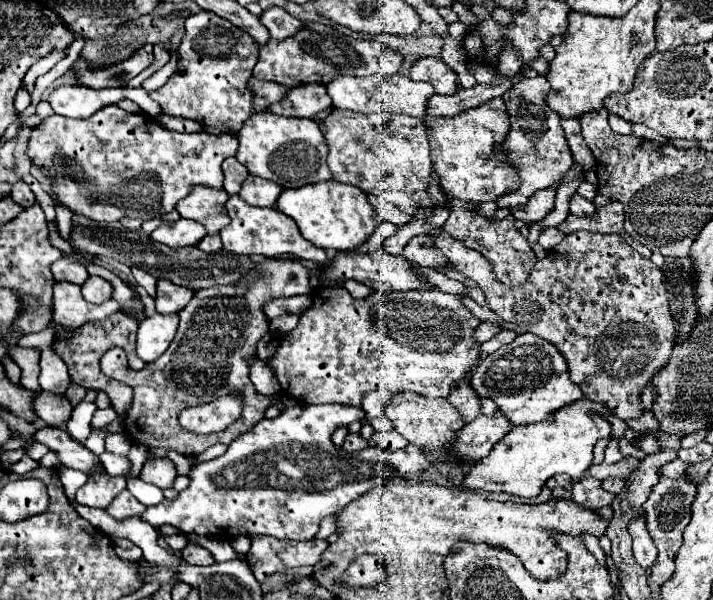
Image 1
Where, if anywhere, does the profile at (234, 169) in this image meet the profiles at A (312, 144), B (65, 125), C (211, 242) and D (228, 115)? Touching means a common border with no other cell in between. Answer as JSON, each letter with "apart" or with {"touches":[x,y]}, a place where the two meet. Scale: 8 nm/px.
{"A":{"touches":[242,164]},"B":{"touches":[222,168]},"C":"apart","D":"apart"}

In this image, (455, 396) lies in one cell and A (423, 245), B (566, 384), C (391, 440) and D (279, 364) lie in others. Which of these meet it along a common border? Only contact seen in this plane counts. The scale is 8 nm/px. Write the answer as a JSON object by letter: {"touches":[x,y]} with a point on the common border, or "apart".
{"A":"apart","B":{"touches":[472,385]},"C":"apart","D":{"touches":[457,382]}}

